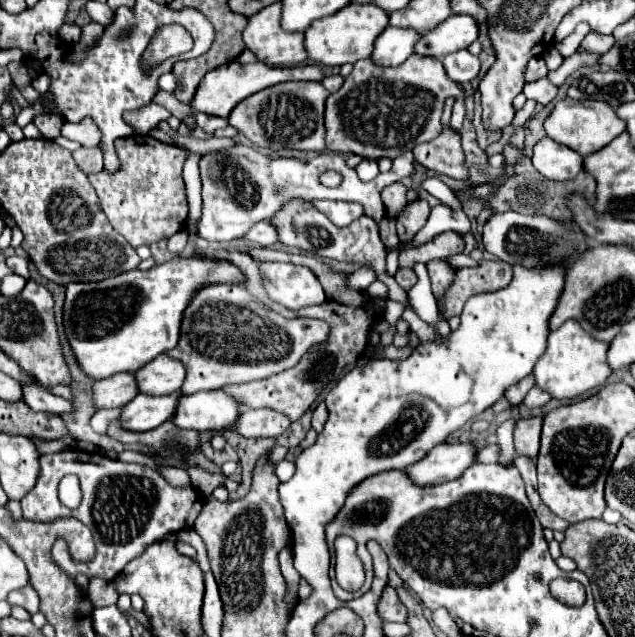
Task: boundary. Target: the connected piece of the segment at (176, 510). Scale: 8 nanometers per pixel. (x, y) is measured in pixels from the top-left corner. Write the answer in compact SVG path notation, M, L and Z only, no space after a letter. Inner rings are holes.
M66 449L52 455L42 455L40 465L42 473L36 487L20 501L24 517L32 521L56 521L60 517L76 517L92 531L96 543L96 555L86 563L78 563L72 560L67 543L61 538L57 539L51 555L56 565L60 565L70 575L86 573L88 577L102 577L112 581L128 561L138 557L140 551L144 553L148 545L160 541L166 533L192 529L204 505L204 497L194 487L174 487L152 467L114 461L100 453ZM68 473L80 477L84 495L80 507L74 511L62 507L58 501L58 483Z

